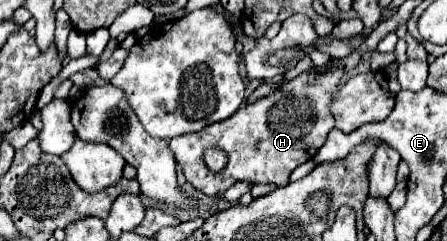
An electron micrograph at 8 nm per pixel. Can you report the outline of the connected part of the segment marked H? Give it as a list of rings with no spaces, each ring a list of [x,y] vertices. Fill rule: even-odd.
[[[313,69],[291,81],[285,81],[281,89],[271,93],[269,97],[263,97],[253,105],[241,105],[241,109],[237,109],[233,117],[221,123],[213,123],[197,133],[173,137],[169,141],[169,149],[175,161],[183,167],[185,179],[205,195],[221,197],[237,181],[245,181],[251,185],[273,183],[277,187],[285,187],[293,169],[315,157],[329,131],[335,127],[331,101],[335,91],[339,89],[339,83],[341,69],[335,69],[333,73],[321,73]],[[211,147],[227,153],[227,165],[219,173],[209,171],[203,159],[203,153]]]

